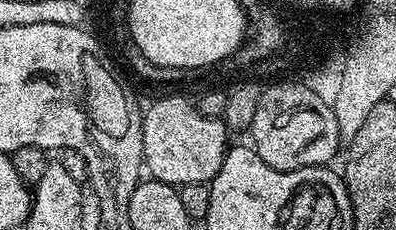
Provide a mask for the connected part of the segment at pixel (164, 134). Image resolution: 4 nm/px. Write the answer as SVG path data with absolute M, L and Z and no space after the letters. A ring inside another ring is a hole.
M166 95L142 111L142 161L145 170L149 178L176 188L197 183L209 184L210 180L216 177L226 156L228 150L226 135L228 128L222 119L213 119L200 113L197 106L191 100L189 103L182 95Z

